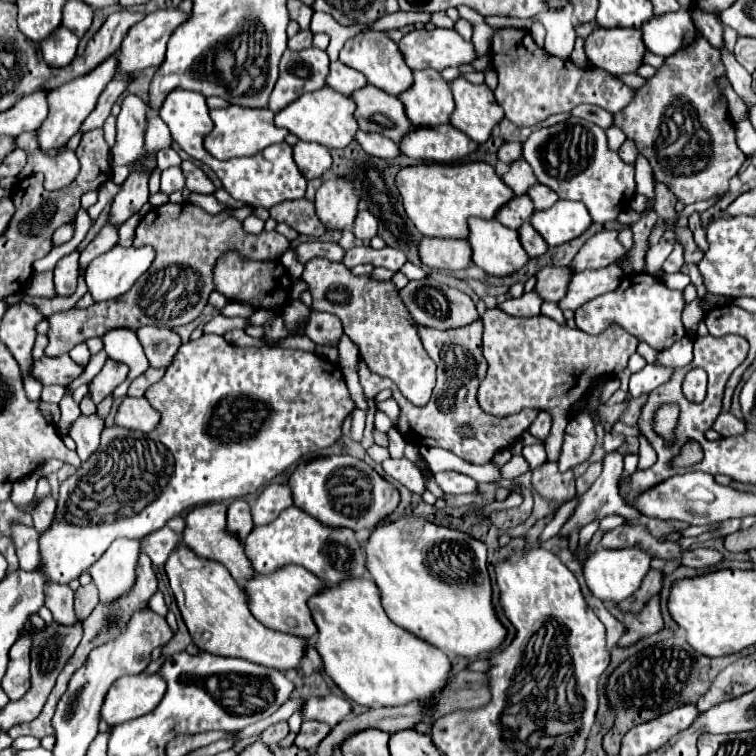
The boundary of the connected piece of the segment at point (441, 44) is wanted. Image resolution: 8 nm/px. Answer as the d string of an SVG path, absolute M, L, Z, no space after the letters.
M435 28L431 32L413 30L403 36L399 50L411 70L433 68L441 72L449 66L457 68L461 64L471 64L477 58L471 42L463 40L455 30L443 28Z

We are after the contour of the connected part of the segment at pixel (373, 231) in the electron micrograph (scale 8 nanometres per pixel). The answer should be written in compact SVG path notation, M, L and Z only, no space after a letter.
M367 210L359 212L355 218L355 226L353 226L353 234L359 240L371 240L373 236L377 236L377 222L375 216Z

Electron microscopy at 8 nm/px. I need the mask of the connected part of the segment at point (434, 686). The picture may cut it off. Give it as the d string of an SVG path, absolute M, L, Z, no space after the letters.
M347 578L339 582L337 586L325 586L321 592L311 596L307 600L307 606L311 610L313 622L317 626L317 642L315 648L325 664L325 674L343 690L343 694L369 708L379 708L379 706L399 706L407 704L411 700L429 704L433 694L445 688L445 682L449 678L451 662L445 652L439 648L427 644L425 640L417 638L415 634L399 628L393 624L383 606L381 606L381 596L379 588L375 586L373 580L369 578Z

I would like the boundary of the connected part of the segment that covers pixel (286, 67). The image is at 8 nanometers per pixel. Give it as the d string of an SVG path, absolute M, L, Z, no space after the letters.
M315 46L307 50L285 50L279 62L279 80L271 92L269 108L273 112L283 110L295 98L305 92L313 92L325 86L329 56Z

